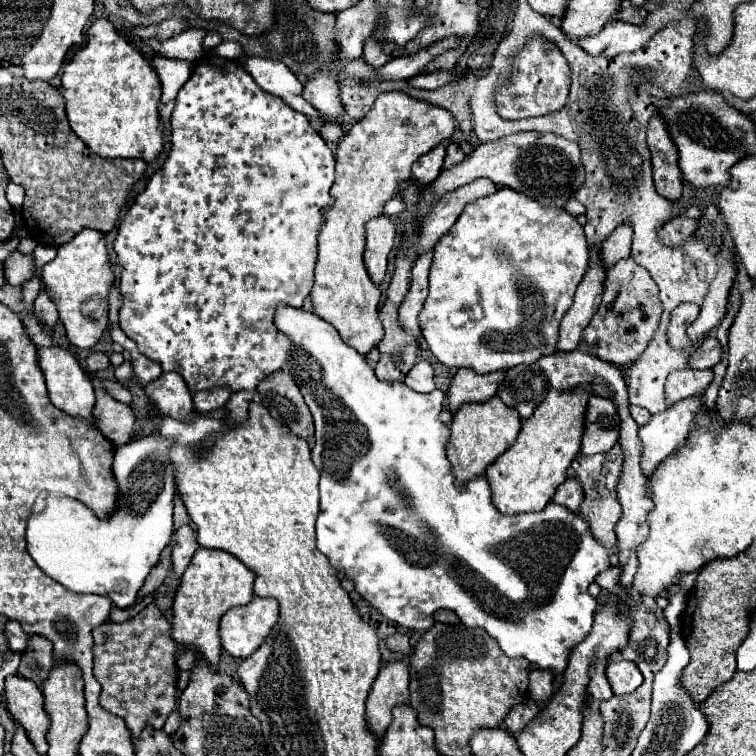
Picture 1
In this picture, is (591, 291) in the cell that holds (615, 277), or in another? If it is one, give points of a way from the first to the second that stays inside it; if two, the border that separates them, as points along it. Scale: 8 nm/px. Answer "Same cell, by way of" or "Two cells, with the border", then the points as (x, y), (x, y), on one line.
Two cells, with the border (580, 347), (584, 329), (596, 314), (596, 311), (598, 311), (602, 300), (606, 276), (605, 270)

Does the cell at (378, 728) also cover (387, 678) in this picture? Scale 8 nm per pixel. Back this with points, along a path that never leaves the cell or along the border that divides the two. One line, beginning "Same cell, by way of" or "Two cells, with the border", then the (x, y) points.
Same cell, by way of (383, 704)

